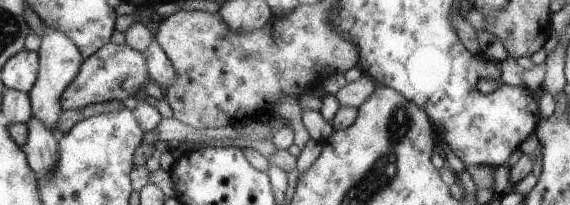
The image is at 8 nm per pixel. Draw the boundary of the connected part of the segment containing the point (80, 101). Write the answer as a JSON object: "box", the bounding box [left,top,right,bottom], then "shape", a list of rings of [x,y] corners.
{"box":[62,42,148,110],"shape":[[[109,42],[90,58],[86,58],[73,83],[70,83],[62,96],[63,110],[82,110],[84,107],[103,102],[124,101],[138,95],[148,83],[146,56],[125,44]]]}

